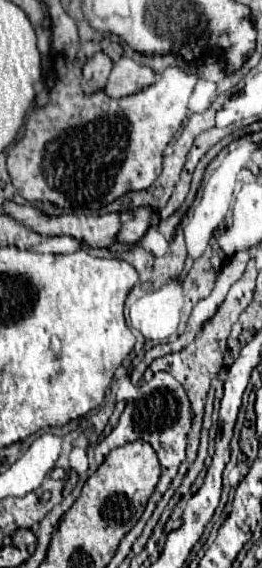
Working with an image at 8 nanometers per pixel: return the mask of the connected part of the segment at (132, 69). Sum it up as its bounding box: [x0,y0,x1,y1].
[105,57,155,99]

